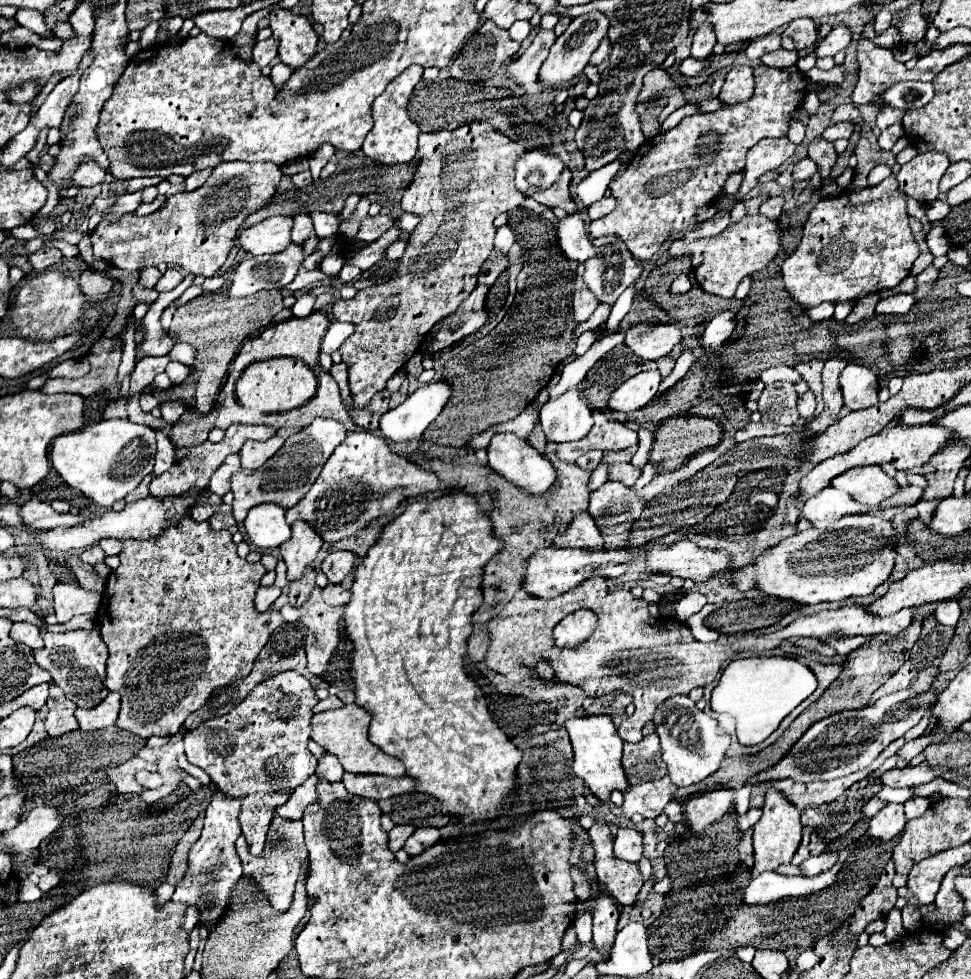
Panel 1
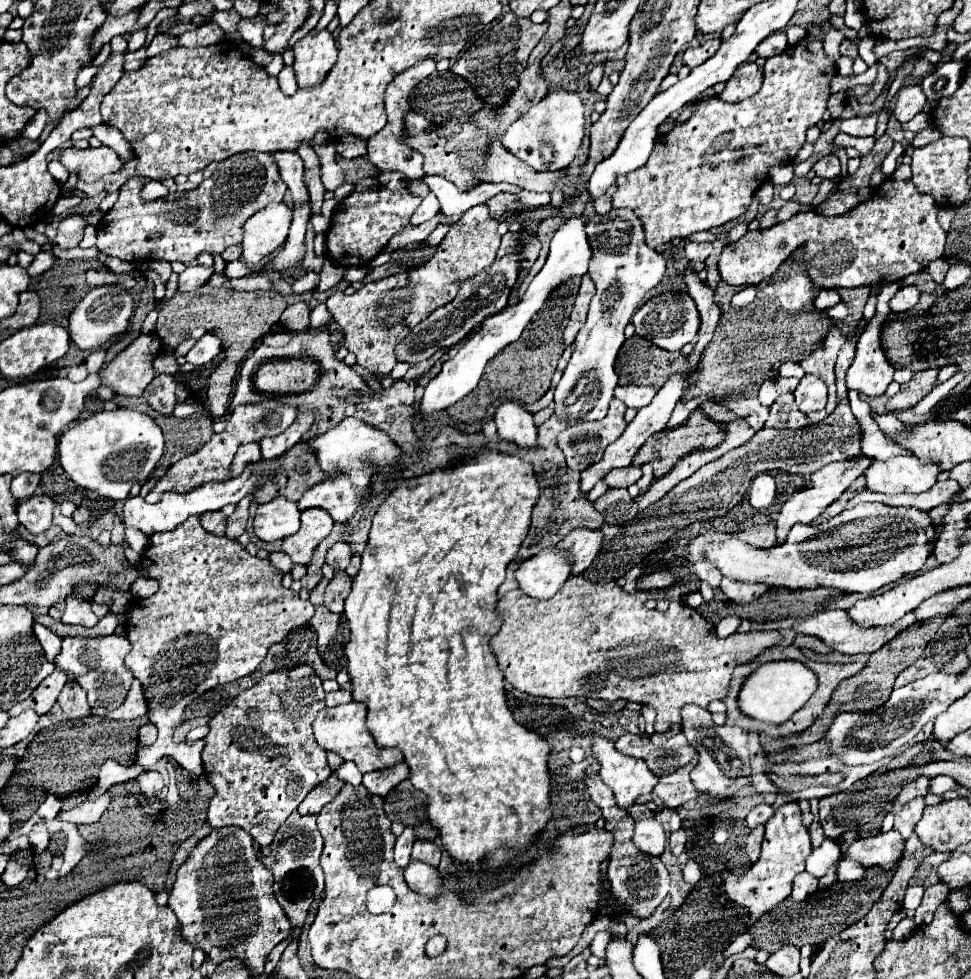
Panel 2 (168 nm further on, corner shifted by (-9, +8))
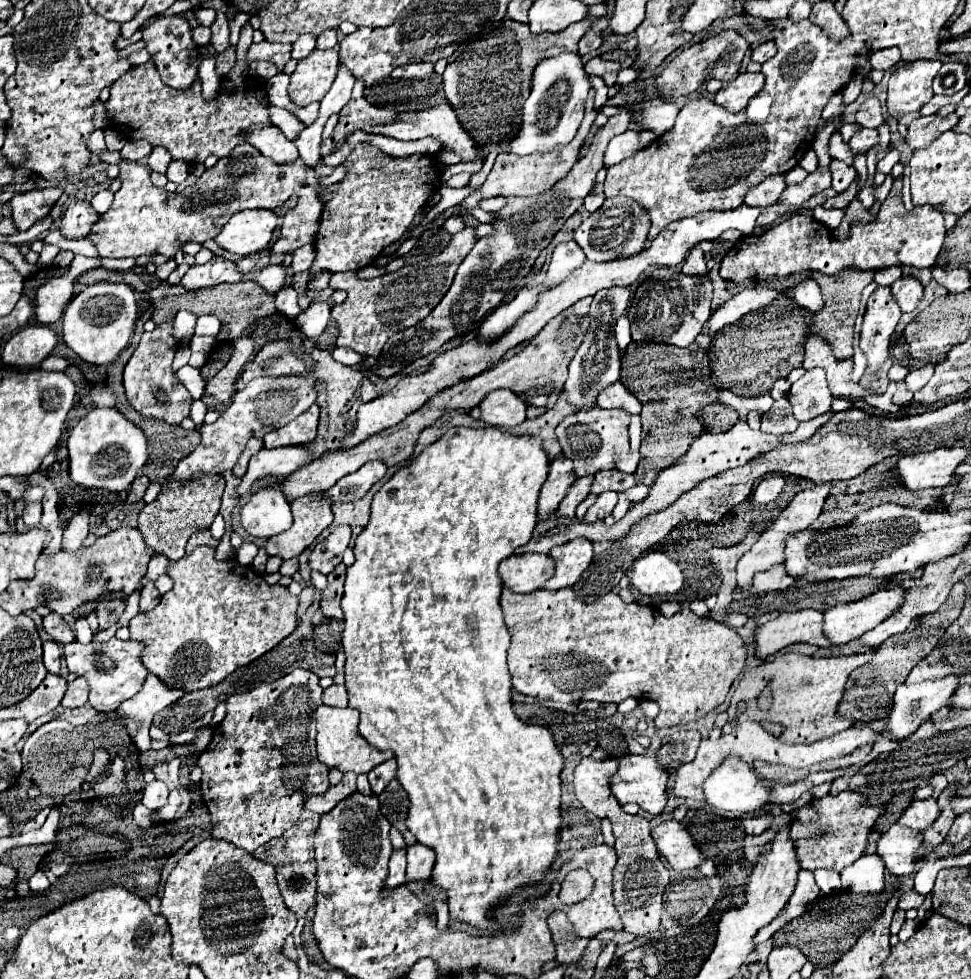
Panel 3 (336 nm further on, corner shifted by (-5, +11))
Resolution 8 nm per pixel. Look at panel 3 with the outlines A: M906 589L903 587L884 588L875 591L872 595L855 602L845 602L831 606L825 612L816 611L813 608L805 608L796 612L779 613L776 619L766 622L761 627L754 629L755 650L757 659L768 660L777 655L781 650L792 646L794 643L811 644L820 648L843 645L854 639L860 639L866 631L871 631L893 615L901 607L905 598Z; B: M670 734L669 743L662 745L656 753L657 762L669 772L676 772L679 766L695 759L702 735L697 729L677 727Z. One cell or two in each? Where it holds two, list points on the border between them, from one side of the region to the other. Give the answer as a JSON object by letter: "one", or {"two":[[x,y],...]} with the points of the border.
{"A":{"two":[[823,612],[821,633],[832,645]]},"B":"one"}

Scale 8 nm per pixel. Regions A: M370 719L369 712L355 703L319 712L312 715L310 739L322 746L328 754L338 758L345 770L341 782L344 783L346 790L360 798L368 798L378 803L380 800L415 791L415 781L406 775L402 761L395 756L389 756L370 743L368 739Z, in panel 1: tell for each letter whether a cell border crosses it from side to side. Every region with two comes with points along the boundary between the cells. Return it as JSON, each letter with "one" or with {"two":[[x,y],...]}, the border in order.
{"A":{"two":[[345,772],[390,776],[405,775]]}}

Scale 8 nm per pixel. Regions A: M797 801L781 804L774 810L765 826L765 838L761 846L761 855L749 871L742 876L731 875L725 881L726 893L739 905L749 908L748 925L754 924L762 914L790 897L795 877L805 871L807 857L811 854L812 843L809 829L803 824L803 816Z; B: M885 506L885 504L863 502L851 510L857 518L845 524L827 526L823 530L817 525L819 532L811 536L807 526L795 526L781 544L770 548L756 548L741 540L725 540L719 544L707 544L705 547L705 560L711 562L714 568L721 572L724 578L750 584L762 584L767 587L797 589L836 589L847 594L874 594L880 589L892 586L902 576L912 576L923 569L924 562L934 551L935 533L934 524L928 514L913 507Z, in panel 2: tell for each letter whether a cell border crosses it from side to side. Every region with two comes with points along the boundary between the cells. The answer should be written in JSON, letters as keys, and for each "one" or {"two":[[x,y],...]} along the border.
{"A":"one","B":"one"}

